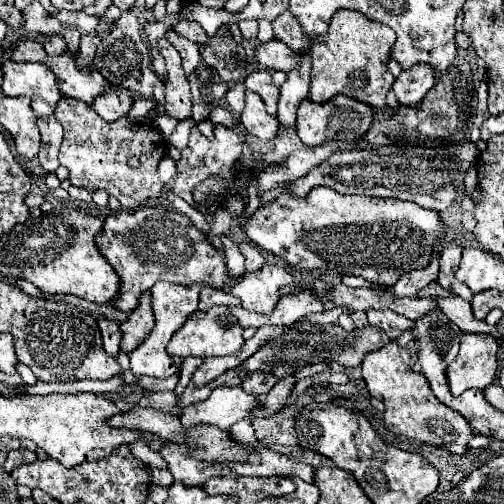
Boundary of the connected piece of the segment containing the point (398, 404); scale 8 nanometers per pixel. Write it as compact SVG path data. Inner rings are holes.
M392 341L390 347L384 347L380 351L374 351L372 355L364 357L362 377L366 381L368 393L384 403L384 425L386 425L386 429L390 433L396 433L396 435L402 435L402 437L408 437L408 439L416 439L416 441L420 441L424 445L440 447L440 449L446 449L446 451L450 451L454 455L464 455L466 449L468 449L468 441L474 437L474 431L472 431L470 423L460 413L452 411L450 407L444 407L432 395L432 391L430 391L428 381L424 379L424 375L420 375L420 373L416 373L412 369L414 367L414 361L416 361L416 345L412 341L406 347L398 347L396 341Z

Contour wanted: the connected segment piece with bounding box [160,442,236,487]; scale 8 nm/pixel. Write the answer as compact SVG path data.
M168 442L160 451L160 455L168 463L168 471L174 475L174 479L184 483L186 487L204 485L210 477L230 477L230 479L236 477L236 473L230 471L228 467L190 457L184 445Z

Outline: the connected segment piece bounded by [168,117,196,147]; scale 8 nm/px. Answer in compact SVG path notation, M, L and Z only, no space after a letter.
M188 117L188 119L180 121L180 123L178 123L178 127L174 129L174 133L170 135L168 143L170 143L170 145L174 145L174 147L184 147L184 145L186 145L186 141L188 141L190 129L192 129L194 125L196 125L196 121L194 121L192 117Z

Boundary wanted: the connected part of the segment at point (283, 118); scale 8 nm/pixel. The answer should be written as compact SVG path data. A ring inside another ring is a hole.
M302 53L302 63L298 71L290 71L288 79L280 87L278 101L278 121L282 127L296 127L296 111L298 105L308 99L310 93L310 55Z

